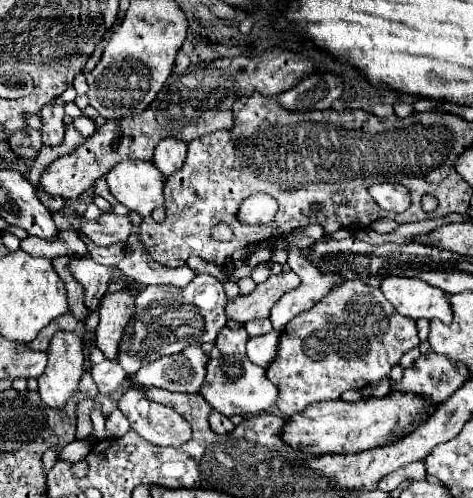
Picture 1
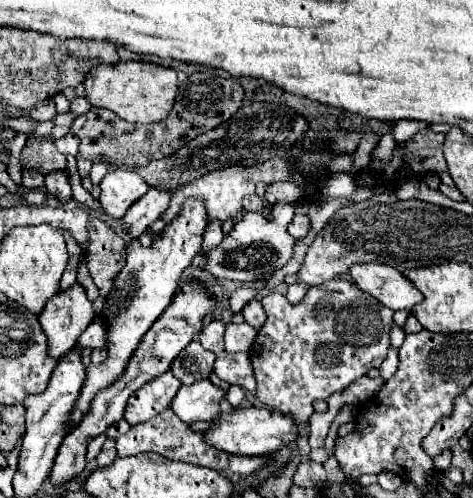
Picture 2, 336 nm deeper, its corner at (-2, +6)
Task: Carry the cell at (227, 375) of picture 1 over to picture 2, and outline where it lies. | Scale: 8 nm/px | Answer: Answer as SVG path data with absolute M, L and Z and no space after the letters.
M210 378L198 380L198 384L180 386L170 408L178 412L180 420L194 424L198 420L216 420L220 416L220 402L226 398L226 392L220 386L214 386Z

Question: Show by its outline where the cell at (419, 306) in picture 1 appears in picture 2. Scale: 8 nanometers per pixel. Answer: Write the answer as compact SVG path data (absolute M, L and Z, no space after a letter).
M354 264L354 268L350 268L350 274L358 288L370 292L392 310L410 312L424 300L422 292L414 288L414 284L390 264Z

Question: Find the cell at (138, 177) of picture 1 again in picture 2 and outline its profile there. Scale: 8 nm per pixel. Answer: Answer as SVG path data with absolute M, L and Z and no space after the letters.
M112 170L100 182L100 206L106 214L122 218L128 208L144 196L148 184L134 170Z

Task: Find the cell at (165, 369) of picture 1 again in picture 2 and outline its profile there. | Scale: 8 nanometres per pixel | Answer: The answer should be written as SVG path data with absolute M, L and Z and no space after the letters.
M192 340L172 362L170 372L182 382L182 384L194 384L202 378L208 378L214 368L214 352L206 350L198 340Z

